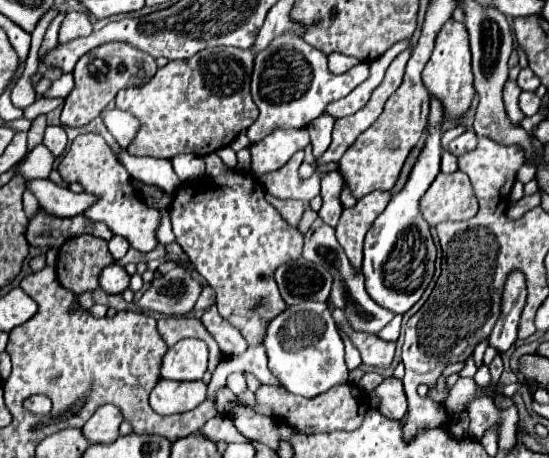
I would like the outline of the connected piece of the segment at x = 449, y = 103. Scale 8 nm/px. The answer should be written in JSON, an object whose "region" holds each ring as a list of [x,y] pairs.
{"region":[[[448,20],[444,28],[436,36],[436,44],[432,50],[432,56],[422,72],[424,86],[428,88],[430,96],[436,96],[444,104],[444,112],[448,118],[460,118],[474,98],[474,86],[472,86],[472,68],[470,68],[470,48],[468,48],[468,32],[464,30],[462,22]]]}

